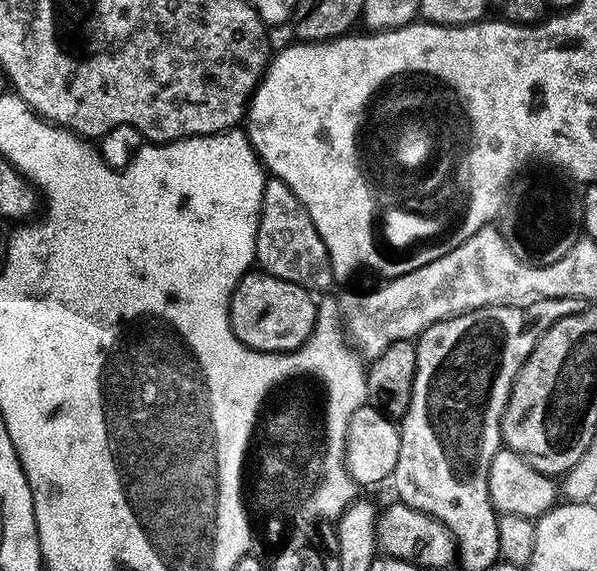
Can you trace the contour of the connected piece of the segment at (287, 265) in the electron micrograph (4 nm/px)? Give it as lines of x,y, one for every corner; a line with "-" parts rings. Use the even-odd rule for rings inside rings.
274,177
268,178
265,189
255,258
262,274
301,285
312,293
327,291
337,283
331,264
331,250
325,245
323,235
317,233
315,219
309,217
305,205
301,205
293,189
289,189
285,181

